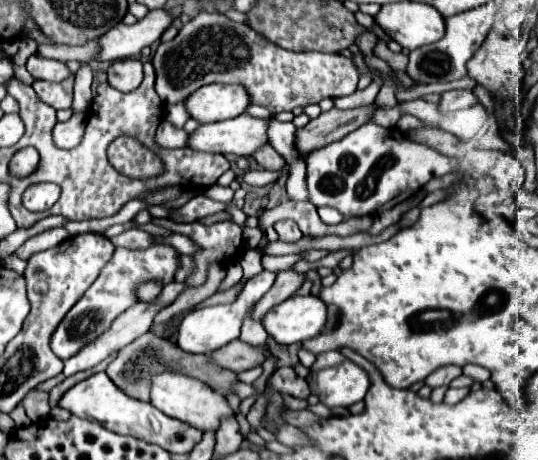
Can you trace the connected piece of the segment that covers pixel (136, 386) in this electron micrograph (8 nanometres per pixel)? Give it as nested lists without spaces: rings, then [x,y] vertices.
[[[152,332],[142,334],[140,338],[136,338],[134,342],[130,342],[126,348],[122,348],[118,352],[118,356],[106,368],[106,374],[128,396],[148,402],[150,376],[156,374],[156,372],[164,372],[164,370],[172,370],[172,372],[180,372],[180,374],[188,374],[192,378],[198,378],[198,380],[206,382],[208,386],[212,386],[216,392],[224,394],[224,396],[230,392],[230,384],[236,382],[236,374],[234,372],[224,370],[220,366],[214,366],[208,360],[208,356],[204,356],[204,354],[186,354],[184,350],[180,350],[178,346],[174,346],[170,340],[160,338],[160,336],[152,334]]]

